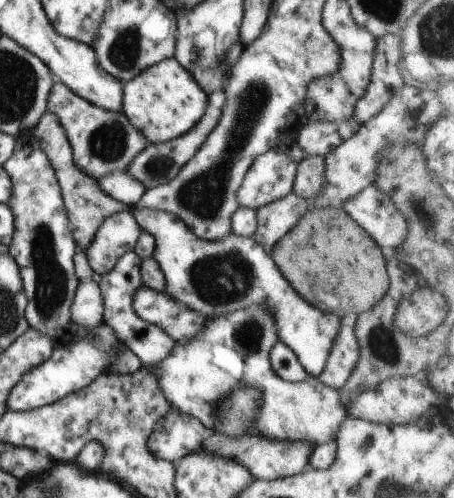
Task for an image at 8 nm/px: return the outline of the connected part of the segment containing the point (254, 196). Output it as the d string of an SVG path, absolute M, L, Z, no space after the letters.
M297 141L284 142L258 156L250 166L250 170L246 172L244 182L238 190L240 207L257 209L292 194L296 170L298 170L298 166L305 156L305 152Z

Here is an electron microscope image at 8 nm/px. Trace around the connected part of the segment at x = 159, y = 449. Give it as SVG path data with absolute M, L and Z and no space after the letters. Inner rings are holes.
M177 410L157 422L147 439L147 449L159 461L176 464L184 456L196 451L207 436L204 425L191 414Z

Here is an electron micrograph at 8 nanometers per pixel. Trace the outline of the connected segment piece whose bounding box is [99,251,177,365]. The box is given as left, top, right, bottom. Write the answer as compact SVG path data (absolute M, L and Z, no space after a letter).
M126 252L116 262L114 270L110 270L108 274L101 276L102 279L100 280L99 287L105 306L103 322L114 330L114 334L142 360L144 365L153 365L162 362L164 358L168 358L169 351L174 348L177 342L173 338L170 338L164 330L158 328L158 326L142 320L136 314L134 306L132 306L136 290L143 287L140 262L142 262L142 259L136 252Z

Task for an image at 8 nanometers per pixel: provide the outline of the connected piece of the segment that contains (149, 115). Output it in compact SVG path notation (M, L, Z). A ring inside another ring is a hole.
M175 57L167 58L123 83L121 111L132 126L144 134L148 144L172 141L188 132L204 116L209 96L200 88L193 74L180 66Z

